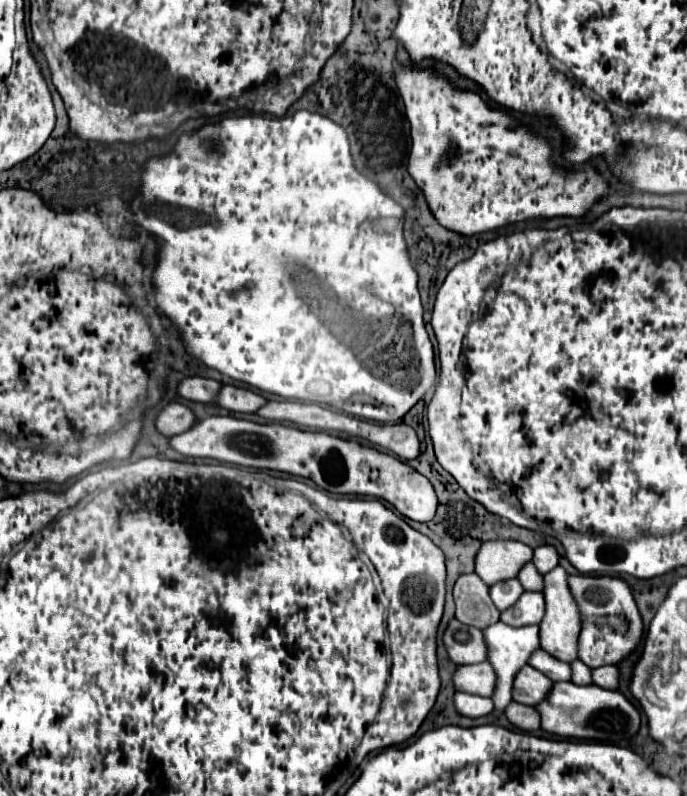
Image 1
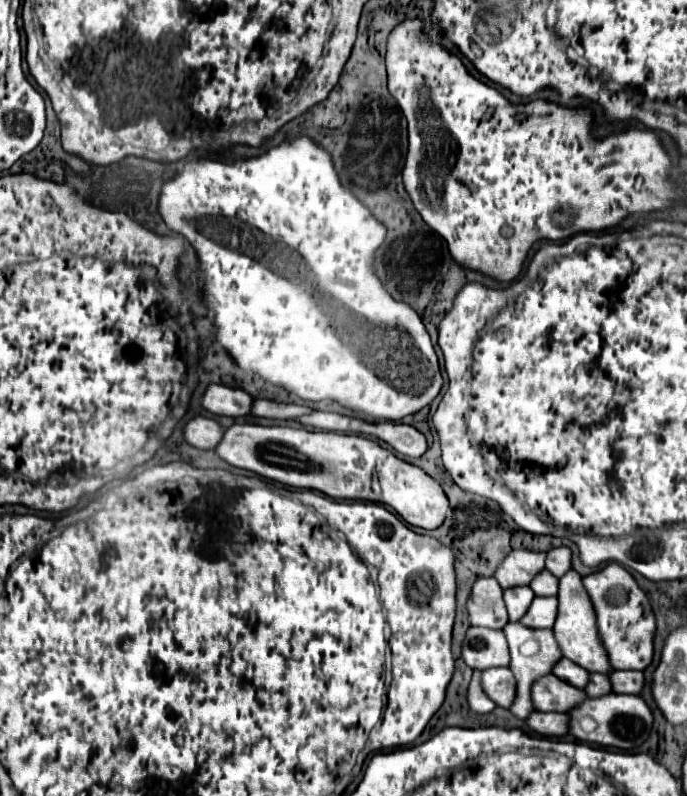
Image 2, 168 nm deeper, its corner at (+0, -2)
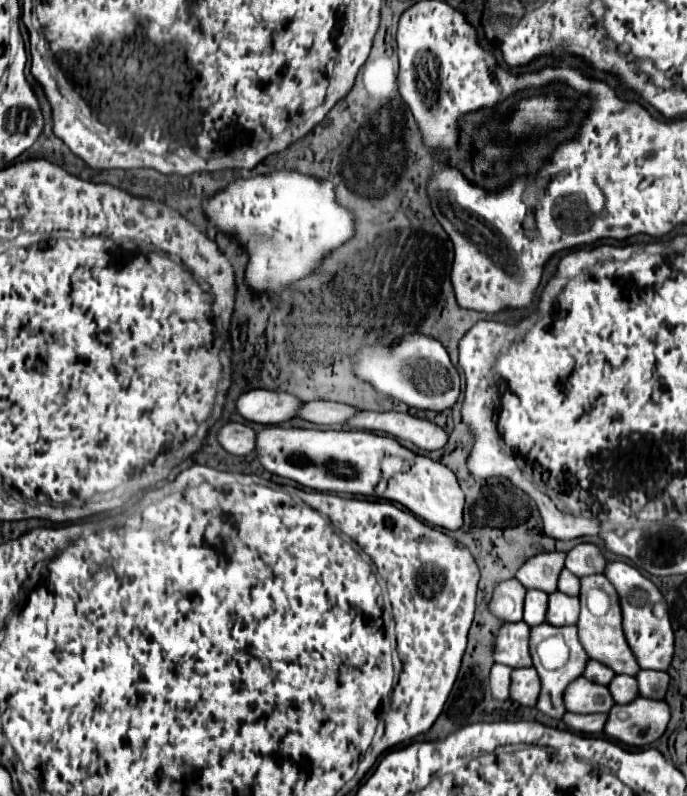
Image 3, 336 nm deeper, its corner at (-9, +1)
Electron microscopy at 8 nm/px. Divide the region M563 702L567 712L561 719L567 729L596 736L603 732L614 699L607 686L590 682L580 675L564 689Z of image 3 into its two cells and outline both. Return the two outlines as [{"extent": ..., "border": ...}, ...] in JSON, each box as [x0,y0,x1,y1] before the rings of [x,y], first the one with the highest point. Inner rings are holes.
[{"extent":[563,676,614,714],"border":[[[584,676],[575,678],[564,689],[563,702],[568,712],[576,714],[608,713],[614,699],[607,686],[590,682]]]},{"extent":[561,711,607,736],"border":[[[567,711],[561,719],[569,731],[596,736],[603,732],[607,713],[576,714]]]}]

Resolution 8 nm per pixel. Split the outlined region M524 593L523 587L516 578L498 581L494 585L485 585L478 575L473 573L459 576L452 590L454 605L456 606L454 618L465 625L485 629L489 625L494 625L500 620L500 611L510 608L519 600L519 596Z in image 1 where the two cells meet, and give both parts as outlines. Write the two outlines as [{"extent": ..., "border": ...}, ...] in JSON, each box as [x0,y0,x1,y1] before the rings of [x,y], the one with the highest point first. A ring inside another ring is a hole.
[{"extent":[452,572,500,630],"border":[[[474,572],[457,578],[453,586],[452,596],[454,597],[454,605],[456,606],[454,618],[457,618],[461,623],[483,630],[489,627],[489,625],[499,622],[500,611],[491,600],[489,586],[485,585],[482,579]]]},{"extent":[489,578,523,611],"border":[[[516,578],[498,581],[498,583],[489,586],[491,600],[499,611],[510,608],[523,593],[523,587]]]}]

